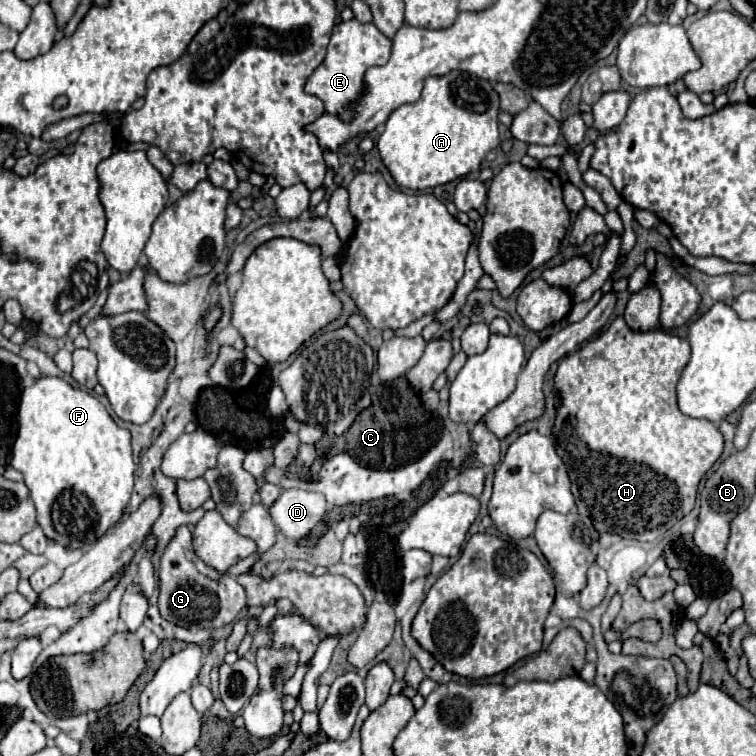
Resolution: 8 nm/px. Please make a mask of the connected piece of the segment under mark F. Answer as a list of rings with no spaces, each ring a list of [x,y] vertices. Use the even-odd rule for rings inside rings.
[[[40,376],[32,386],[22,390],[18,408],[18,436],[12,448],[10,464],[24,474],[30,498],[36,504],[36,520],[44,534],[70,550],[96,542],[106,534],[106,530],[116,526],[122,520],[134,486],[130,432],[112,420],[96,396],[74,388],[60,376]]]

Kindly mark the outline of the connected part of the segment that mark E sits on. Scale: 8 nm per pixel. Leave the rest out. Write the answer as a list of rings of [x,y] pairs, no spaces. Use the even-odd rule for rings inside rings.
[[[356,18],[348,22],[338,22],[332,30],[332,38],[328,44],[328,54],[324,62],[312,72],[306,82],[306,92],[318,96],[324,102],[328,114],[340,114],[346,120],[352,120],[348,108],[360,96],[362,90],[362,76],[370,66],[382,66],[390,58],[392,42],[374,26],[374,24],[360,24]]]

